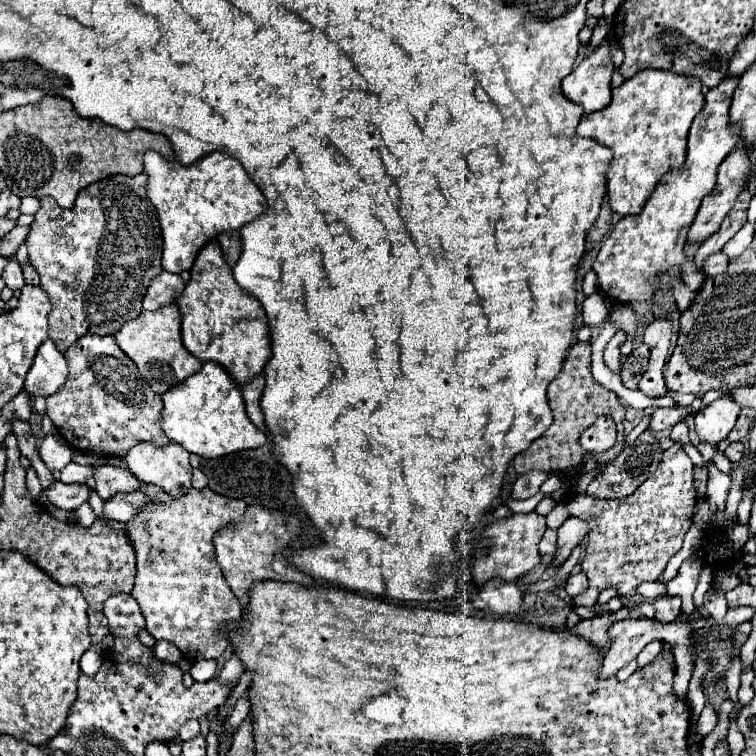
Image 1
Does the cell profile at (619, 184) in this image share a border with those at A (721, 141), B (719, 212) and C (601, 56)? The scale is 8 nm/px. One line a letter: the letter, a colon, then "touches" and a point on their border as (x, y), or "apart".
A: touches (673, 168)
B: apart
C: touches (604, 107)

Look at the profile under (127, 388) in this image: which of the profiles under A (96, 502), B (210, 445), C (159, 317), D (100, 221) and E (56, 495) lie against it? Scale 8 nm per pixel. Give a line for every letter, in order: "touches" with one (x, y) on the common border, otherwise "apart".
A: apart
B: touches (162, 420)
C: touches (135, 365)
D: touches (86, 335)
E: apart

